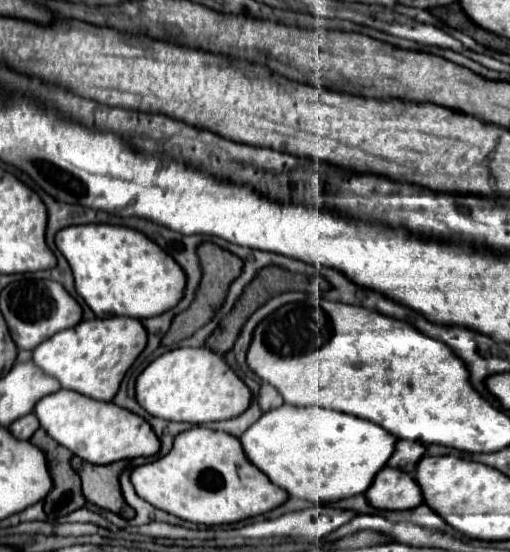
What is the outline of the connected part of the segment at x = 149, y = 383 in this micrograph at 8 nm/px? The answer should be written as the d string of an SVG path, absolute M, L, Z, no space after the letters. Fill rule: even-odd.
M176 348L164 352L152 360L144 372L136 378L136 402L152 416L170 420L170 422L188 422L188 424L206 424L214 420L230 420L242 414L250 404L248 386L230 370L230 366L218 354L208 348Z

